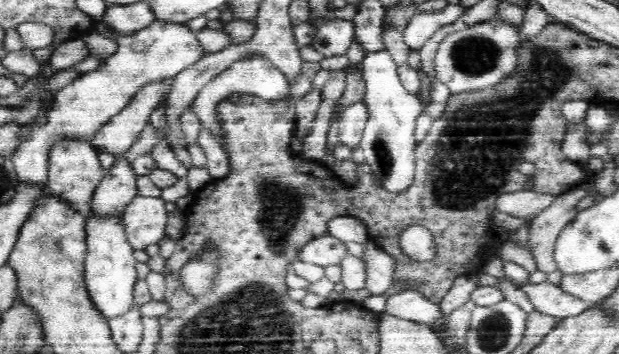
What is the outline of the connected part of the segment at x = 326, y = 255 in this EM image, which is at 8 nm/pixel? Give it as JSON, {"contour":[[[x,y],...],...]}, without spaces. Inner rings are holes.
{"contour":[[[327,233],[309,240],[301,247],[301,251],[294,257],[294,263],[311,263],[326,268],[328,266],[340,265],[342,257],[349,250],[345,242]]]}

